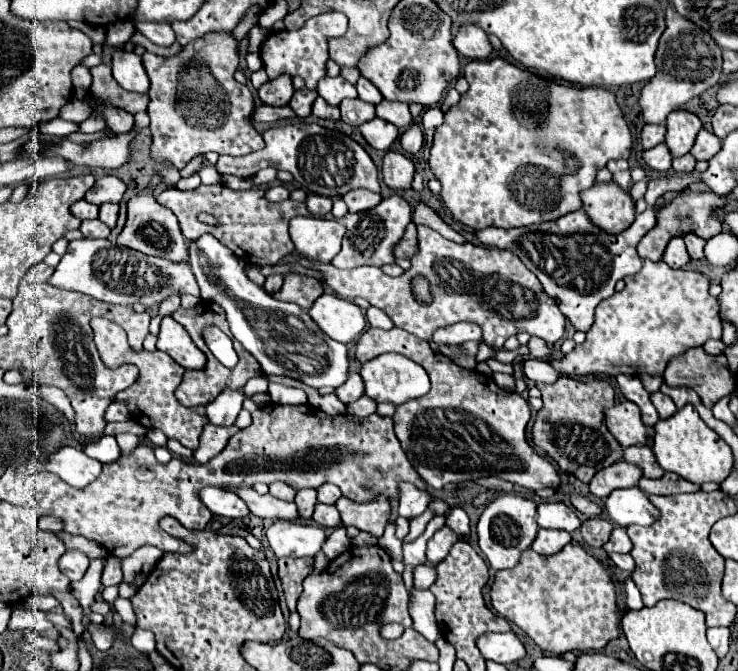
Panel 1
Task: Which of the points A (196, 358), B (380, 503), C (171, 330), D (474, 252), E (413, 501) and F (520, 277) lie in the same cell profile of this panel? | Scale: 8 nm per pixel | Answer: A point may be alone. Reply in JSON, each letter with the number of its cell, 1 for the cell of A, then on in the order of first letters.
{"A":1,"B":2,"C":1,"D":3,"E":4,"F":3}

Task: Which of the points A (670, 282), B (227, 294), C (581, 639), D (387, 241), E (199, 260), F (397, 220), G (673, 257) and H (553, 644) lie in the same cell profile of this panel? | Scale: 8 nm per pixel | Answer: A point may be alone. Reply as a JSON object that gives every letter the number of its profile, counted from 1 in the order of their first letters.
{"A":1,"B":2,"C":3,"D":4,"E":2,"F":4,"G":5,"H":3}

